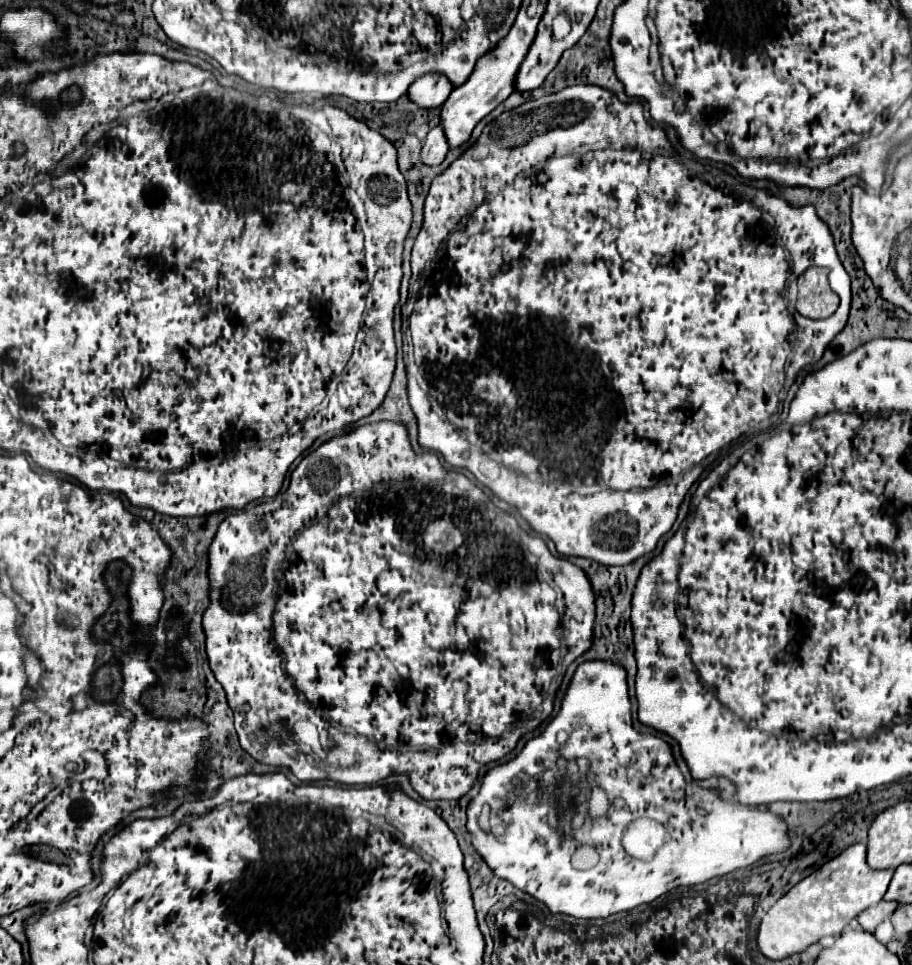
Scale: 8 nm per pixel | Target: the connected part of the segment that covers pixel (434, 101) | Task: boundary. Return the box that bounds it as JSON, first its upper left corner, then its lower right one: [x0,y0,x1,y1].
[406,73,452,109]

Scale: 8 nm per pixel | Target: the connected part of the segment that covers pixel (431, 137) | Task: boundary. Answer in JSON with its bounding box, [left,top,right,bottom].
[420,127,448,165]

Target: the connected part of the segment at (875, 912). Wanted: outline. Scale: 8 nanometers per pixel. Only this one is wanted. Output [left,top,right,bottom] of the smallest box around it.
[856,901,896,931]

